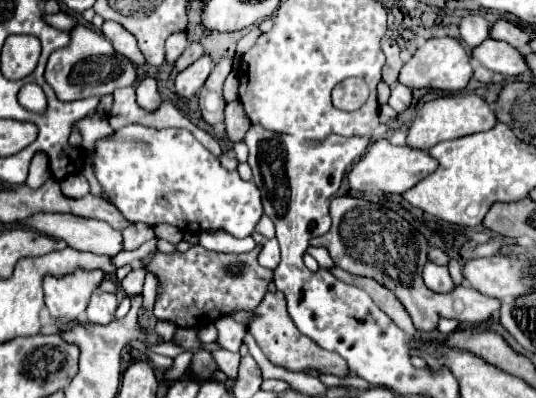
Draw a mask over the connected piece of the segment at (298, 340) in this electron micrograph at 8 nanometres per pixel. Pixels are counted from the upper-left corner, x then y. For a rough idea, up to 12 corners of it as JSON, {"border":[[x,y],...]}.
{"border":[[268,291],[248,331],[266,357],[290,371],[338,377],[348,365],[304,337],[280,291]]}

